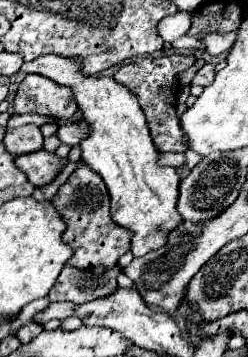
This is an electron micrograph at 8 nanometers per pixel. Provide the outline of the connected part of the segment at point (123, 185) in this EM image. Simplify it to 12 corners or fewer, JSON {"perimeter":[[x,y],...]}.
{"perimeter":[[40,55],[22,73],[72,89],[88,125],[82,161],[142,257],[182,223],[180,179],[136,95],[80,59]]}

